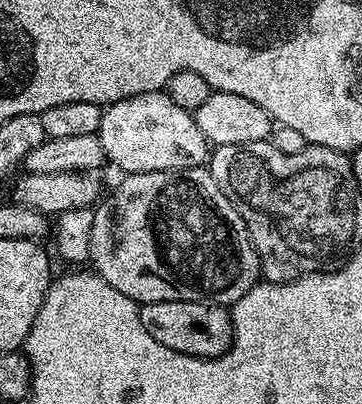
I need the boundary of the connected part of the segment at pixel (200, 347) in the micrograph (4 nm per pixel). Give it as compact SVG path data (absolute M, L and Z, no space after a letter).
M162 301L142 306L141 327L161 343L161 347L169 347L169 351L177 351L190 357L220 357L227 352L233 339L236 322L226 308L205 301Z

